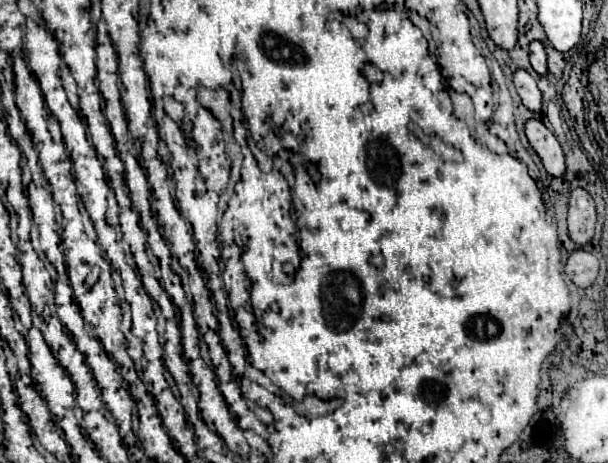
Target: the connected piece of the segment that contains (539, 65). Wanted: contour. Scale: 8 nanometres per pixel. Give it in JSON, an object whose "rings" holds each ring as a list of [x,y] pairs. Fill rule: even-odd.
{"rings":[[[540,41],[530,43],[530,63],[534,67],[534,71],[538,75],[546,75],[548,73],[548,65],[546,65],[546,51],[544,45]]]}

